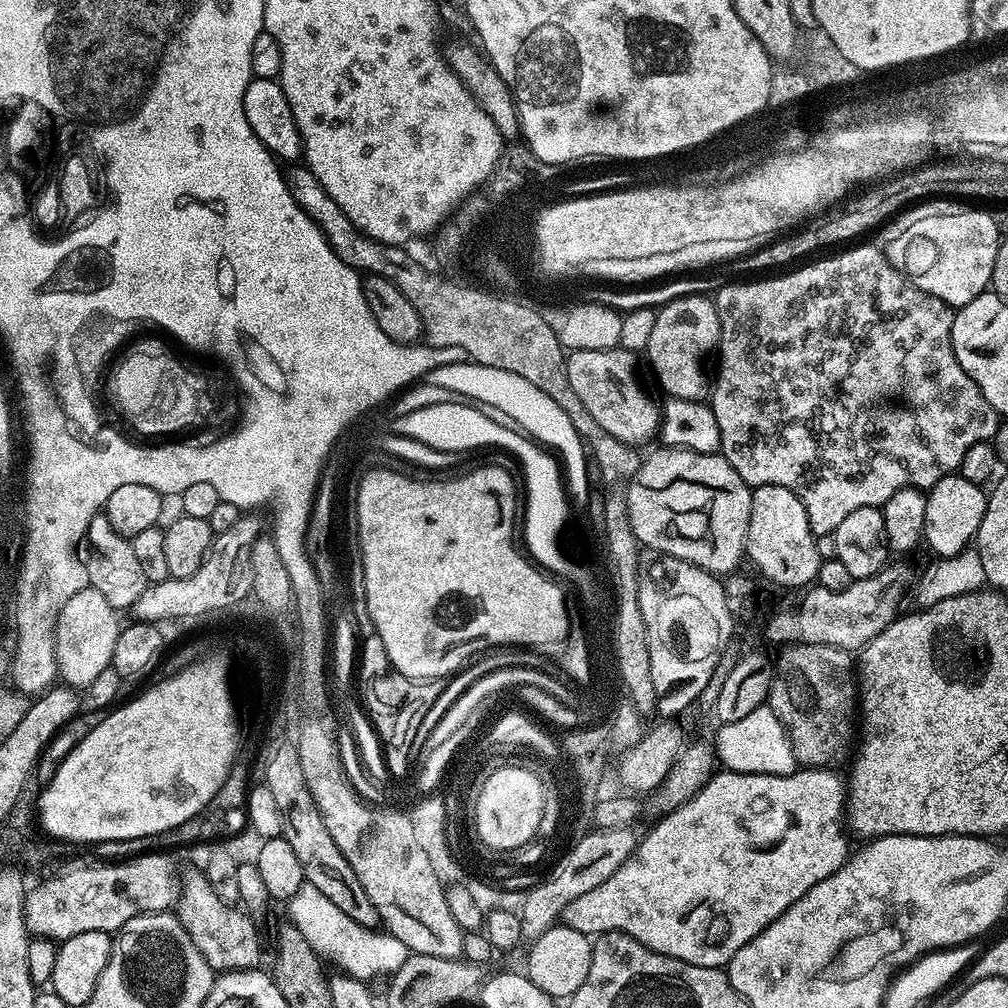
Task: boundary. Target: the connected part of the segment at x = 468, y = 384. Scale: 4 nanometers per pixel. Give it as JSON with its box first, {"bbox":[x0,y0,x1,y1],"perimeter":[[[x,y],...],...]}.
{"bbox":[424,359,586,504],"perimeter":[[[471,359],[436,367],[427,373],[424,382],[432,386],[441,386],[454,393],[465,394],[469,401],[482,401],[497,406],[498,410],[505,411],[510,418],[522,424],[524,432],[537,443],[554,449],[558,454],[566,454],[565,460],[570,464],[570,480],[576,502],[582,504],[586,498],[586,484],[584,484],[584,468],[580,452],[585,445],[583,439],[570,420],[570,416],[552,398],[549,398],[534,386],[532,382],[512,374],[506,370],[496,370],[493,367],[482,366]]]}

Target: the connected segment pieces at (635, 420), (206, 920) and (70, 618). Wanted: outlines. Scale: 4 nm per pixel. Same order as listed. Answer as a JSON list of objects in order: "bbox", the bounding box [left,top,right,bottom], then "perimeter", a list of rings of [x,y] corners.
[{"bbox":[566,347,661,446],"perimeter":[[[621,347],[604,351],[571,351],[566,358],[570,386],[574,386],[578,402],[586,406],[586,414],[590,414],[604,432],[633,446],[640,446],[643,440],[657,435],[661,409],[661,405],[655,404],[640,385],[637,360],[637,353]]]},{"bbox":[179,876,260,972],"perimeter":[[[204,876],[185,885],[181,906],[179,917],[183,928],[191,934],[191,941],[214,972],[249,971],[259,965],[260,938],[255,924],[235,907],[222,904]]]},{"bbox":[56,586,122,688],"perimeter":[[[91,586],[74,594],[60,611],[56,621],[57,671],[65,683],[88,688],[101,672],[111,667],[115,643],[122,627],[119,611]]]}]

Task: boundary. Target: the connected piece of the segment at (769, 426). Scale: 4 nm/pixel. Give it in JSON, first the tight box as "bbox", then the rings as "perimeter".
{"bbox":[710,243,1002,537],"perimeter":[[[857,243],[857,248],[849,247],[847,250],[840,250],[837,256],[828,256],[825,260],[816,260],[813,264],[808,264],[805,268],[793,267],[793,272],[785,271],[783,274],[772,274],[769,280],[760,280],[764,278],[756,278],[753,284],[728,284],[717,287],[714,292],[714,303],[716,313],[720,319],[720,330],[722,339],[718,345],[718,357],[720,356],[720,369],[717,370],[716,376],[714,372],[714,383],[710,388],[710,407],[714,414],[714,422],[718,422],[718,434],[720,435],[719,451],[730,462],[730,466],[734,466],[734,470],[738,470],[738,478],[742,478],[752,488],[761,488],[769,484],[770,486],[786,486],[786,490],[799,498],[802,506],[808,515],[810,522],[810,530],[812,535],[818,537],[820,535],[830,535],[832,531],[845,520],[854,510],[862,510],[862,506],[870,506],[871,508],[880,508],[890,498],[890,494],[894,494],[903,488],[919,488],[927,490],[932,488],[944,476],[951,476],[957,471],[962,462],[962,458],[966,458],[966,450],[970,450],[970,446],[975,444],[983,444],[991,441],[992,436],[996,433],[996,428],[1002,423],[1001,417],[997,416],[994,406],[990,406],[990,402],[986,402],[986,398],[982,394],[982,390],[977,386],[974,378],[970,378],[966,374],[966,370],[962,370],[962,366],[958,362],[958,358],[954,354],[954,346],[952,345],[952,317],[954,310],[946,302],[942,302],[942,298],[934,298],[934,294],[926,294],[922,290],[918,290],[918,286],[914,286],[905,278],[900,269],[892,265],[889,253],[883,252],[880,248],[875,248],[872,244]]]}

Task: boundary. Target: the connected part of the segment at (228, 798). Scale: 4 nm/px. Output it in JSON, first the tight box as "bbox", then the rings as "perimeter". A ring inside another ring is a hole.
{"bbox":[118,770,250,858],"perimeter":[[[233,770],[228,773],[228,777],[218,790],[218,794],[214,794],[214,798],[210,798],[210,802],[200,813],[194,818],[190,818],[186,822],[182,822],[182,826],[172,828],[169,832],[160,832],[157,836],[143,836],[137,840],[121,840],[118,848],[120,848],[121,857],[131,858],[144,853],[160,850],[172,850],[168,848],[176,848],[179,844],[212,844],[215,840],[228,840],[236,838],[246,825],[249,823],[248,794],[250,789],[250,781],[244,772]]]}

